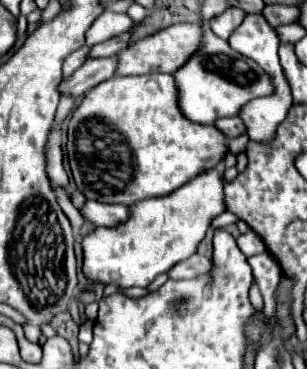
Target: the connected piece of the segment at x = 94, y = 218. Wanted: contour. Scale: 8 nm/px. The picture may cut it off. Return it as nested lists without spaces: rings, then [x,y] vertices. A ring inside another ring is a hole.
[[[87,201],[79,213],[83,215],[85,221],[93,223],[93,225],[105,225],[105,227],[113,227],[121,221],[127,219],[129,209],[123,205],[105,205],[99,201]]]

